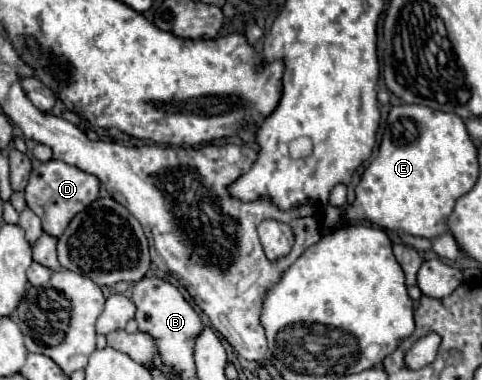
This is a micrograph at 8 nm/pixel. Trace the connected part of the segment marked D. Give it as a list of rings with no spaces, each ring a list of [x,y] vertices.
[[[49,160],[43,162],[39,168],[35,168],[25,188],[27,206],[41,218],[43,230],[55,238],[63,234],[63,228],[67,228],[75,212],[81,212],[83,208],[87,208],[87,204],[91,204],[91,200],[97,198],[99,198],[99,180],[61,160]]]

